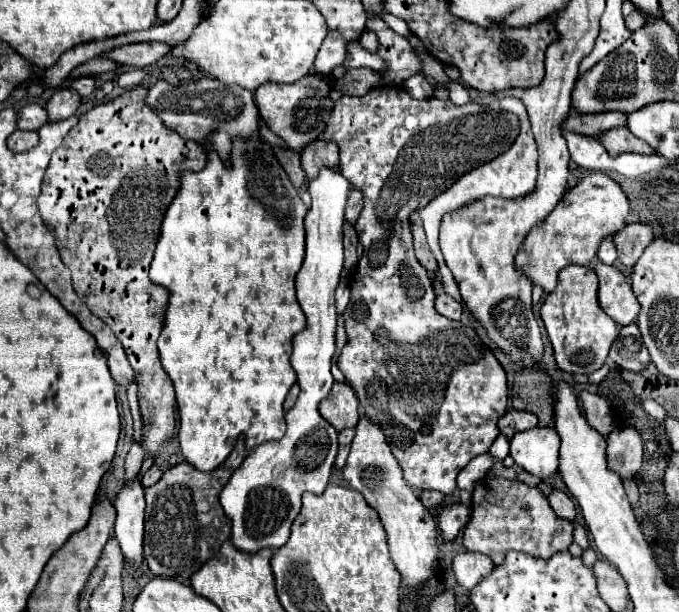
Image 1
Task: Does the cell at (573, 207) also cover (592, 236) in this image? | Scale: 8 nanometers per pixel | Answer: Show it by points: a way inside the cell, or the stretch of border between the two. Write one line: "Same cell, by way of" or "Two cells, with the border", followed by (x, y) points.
Same cell, by way of (594, 221)

